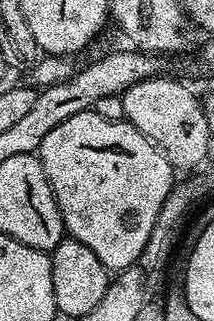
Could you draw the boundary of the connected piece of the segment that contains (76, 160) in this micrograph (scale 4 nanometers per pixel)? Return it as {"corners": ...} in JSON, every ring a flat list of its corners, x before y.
{"corners":[[91,109,62,120,62,124,46,132,46,140,42,140,38,157,56,197,65,231,86,244,86,248,98,256,108,271,135,267,151,240,152,229,174,187,174,167,165,160,164,153,128,121,102,120,102,116]]}

